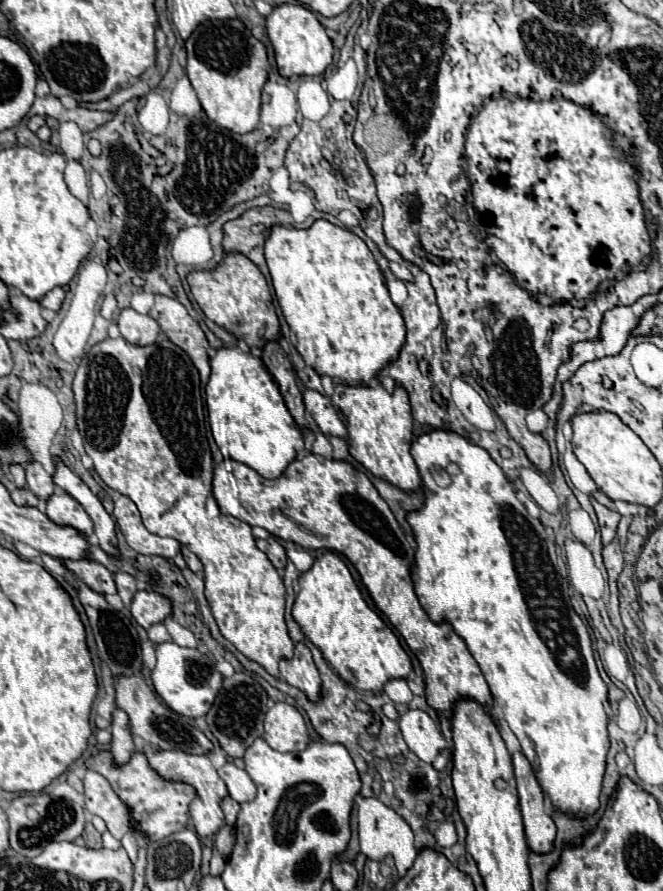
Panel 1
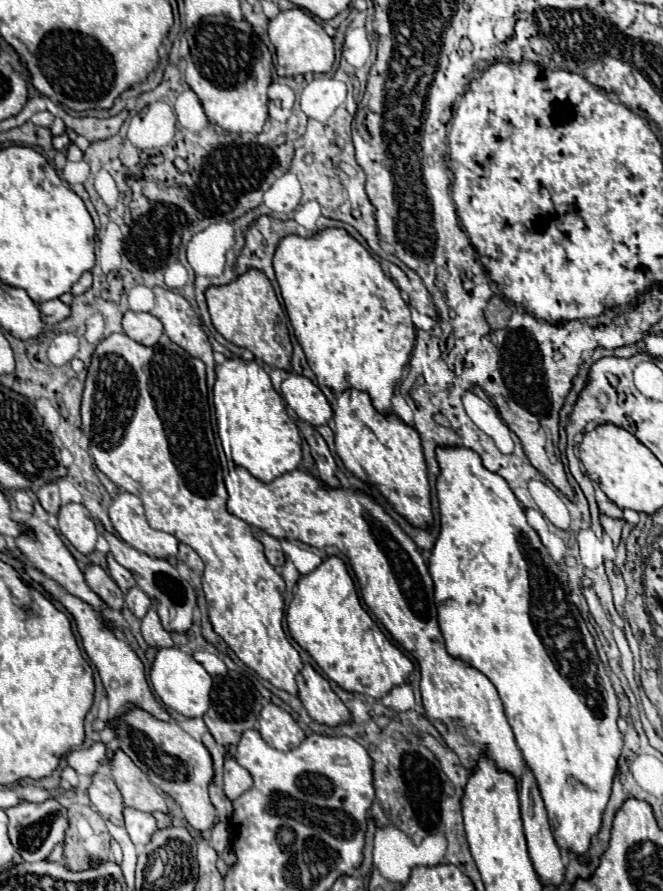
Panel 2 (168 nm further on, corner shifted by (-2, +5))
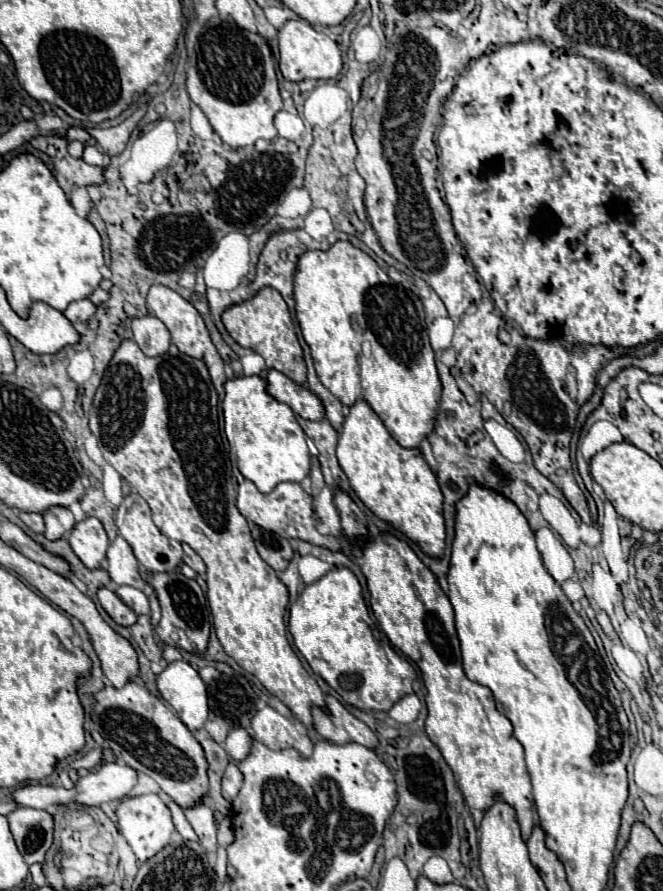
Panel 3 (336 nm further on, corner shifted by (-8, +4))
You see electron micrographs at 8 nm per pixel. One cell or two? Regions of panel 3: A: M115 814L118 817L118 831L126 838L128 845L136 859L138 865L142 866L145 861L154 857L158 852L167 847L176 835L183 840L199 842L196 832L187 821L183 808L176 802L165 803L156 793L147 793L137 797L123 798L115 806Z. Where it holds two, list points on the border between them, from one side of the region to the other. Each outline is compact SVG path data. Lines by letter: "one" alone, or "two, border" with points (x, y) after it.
A: two, border (167, 803), (166, 806), (171, 814), (176, 834)

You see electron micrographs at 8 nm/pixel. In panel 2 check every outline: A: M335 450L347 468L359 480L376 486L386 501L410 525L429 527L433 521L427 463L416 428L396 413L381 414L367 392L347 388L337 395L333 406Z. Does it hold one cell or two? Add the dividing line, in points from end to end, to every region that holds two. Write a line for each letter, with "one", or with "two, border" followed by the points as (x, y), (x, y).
A: one

